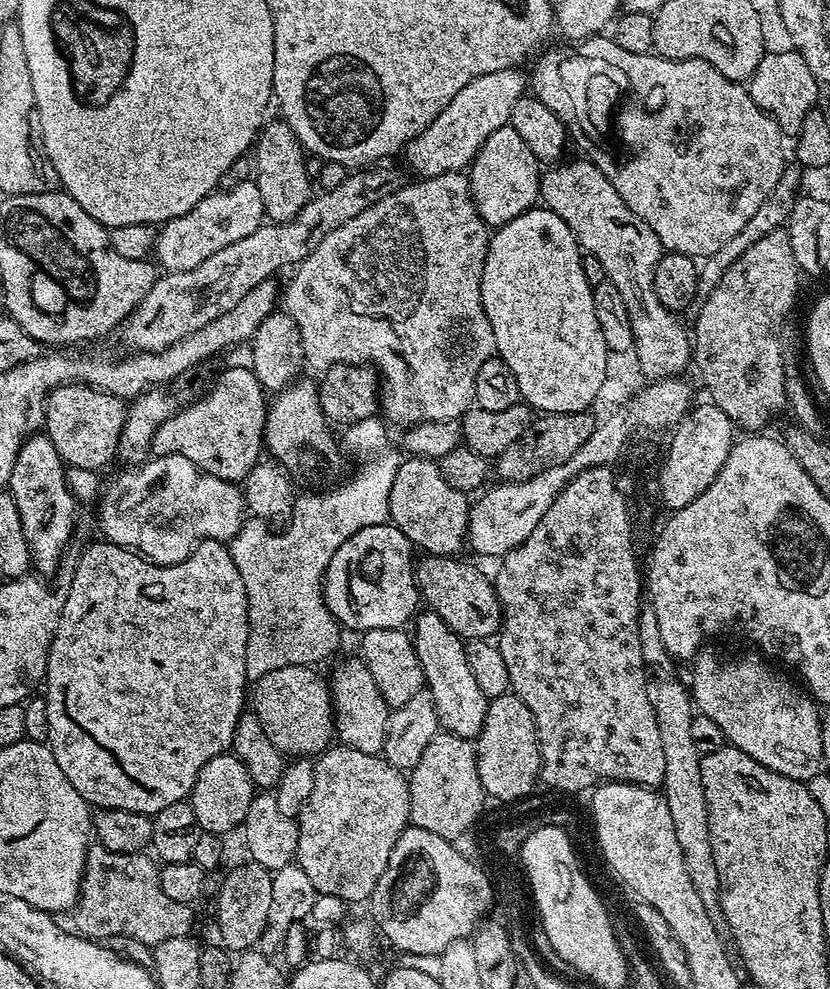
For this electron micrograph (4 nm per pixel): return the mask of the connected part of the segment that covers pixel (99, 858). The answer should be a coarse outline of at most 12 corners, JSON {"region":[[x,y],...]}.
{"region":[[86,854],[75,931],[155,946],[189,935],[193,905],[157,861]]}

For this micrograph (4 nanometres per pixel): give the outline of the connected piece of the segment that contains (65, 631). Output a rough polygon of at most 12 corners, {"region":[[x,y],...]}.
{"region":[[229,545],[75,557],[48,737],[96,808],[188,800],[246,711]]}

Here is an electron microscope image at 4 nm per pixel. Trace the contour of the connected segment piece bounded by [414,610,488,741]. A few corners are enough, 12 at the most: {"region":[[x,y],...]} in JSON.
{"region":[[438,614],[415,617],[441,729],[475,741],[488,699],[465,641]]}

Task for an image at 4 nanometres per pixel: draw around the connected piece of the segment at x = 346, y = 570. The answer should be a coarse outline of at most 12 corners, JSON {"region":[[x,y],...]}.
{"region":[[392,523],[330,558],[324,601],[356,634],[422,604],[414,546]]}

